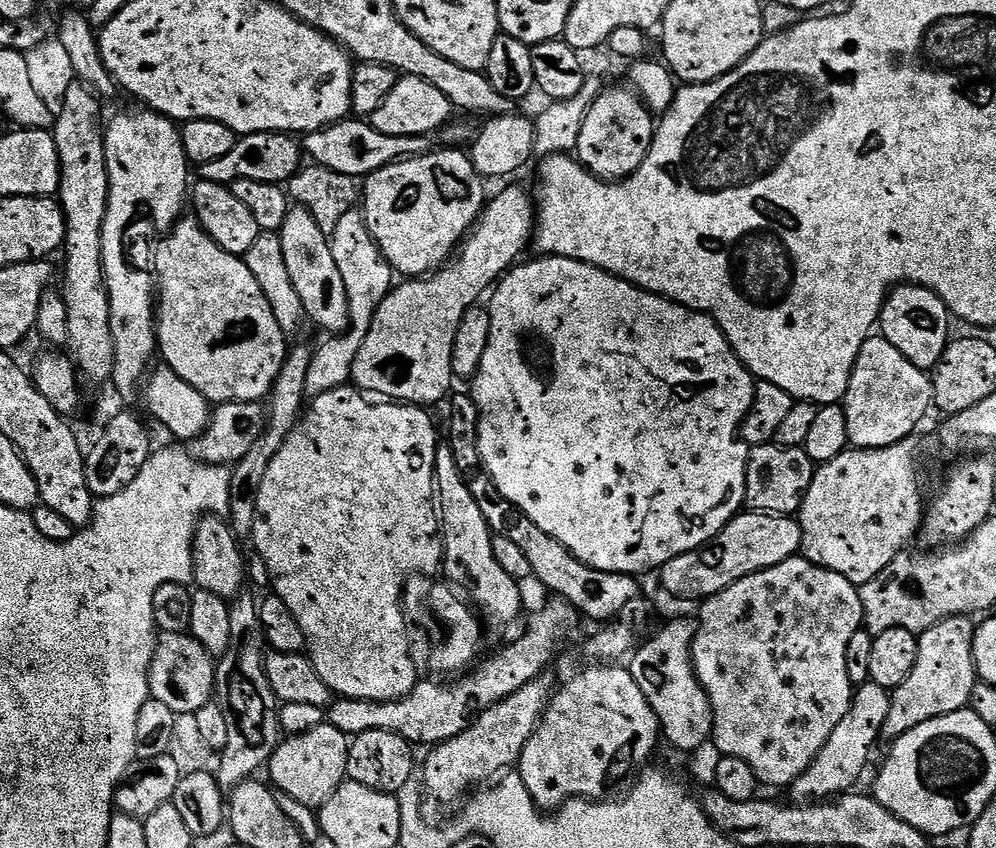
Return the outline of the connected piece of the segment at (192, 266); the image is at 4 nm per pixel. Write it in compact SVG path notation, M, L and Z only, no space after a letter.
M181 218L155 245L154 275L158 289L156 343L167 368L174 370L182 382L194 386L213 405L263 401L282 370L290 344L246 260L222 250L195 219Z

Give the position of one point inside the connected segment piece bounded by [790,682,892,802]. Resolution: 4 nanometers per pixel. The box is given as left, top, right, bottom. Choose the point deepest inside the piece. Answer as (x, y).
(838, 766)

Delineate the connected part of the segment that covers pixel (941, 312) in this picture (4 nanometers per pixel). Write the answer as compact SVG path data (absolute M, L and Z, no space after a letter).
M902 284L888 293L888 301L880 311L878 332L885 336L890 346L898 346L898 350L902 350L902 354L906 354L914 366L932 370L950 343L948 320L950 321L950 313L938 294L917 284Z

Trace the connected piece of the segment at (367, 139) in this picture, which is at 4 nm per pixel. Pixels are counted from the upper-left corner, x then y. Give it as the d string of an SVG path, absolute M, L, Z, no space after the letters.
M345 118L329 128L319 128L317 132L309 132L303 137L302 148L313 165L329 168L338 174L346 174L353 178L367 178L381 172L387 164L395 164L397 160L406 160L409 156L422 156L429 151L430 140L427 136L391 136L374 130L371 122L364 118Z

